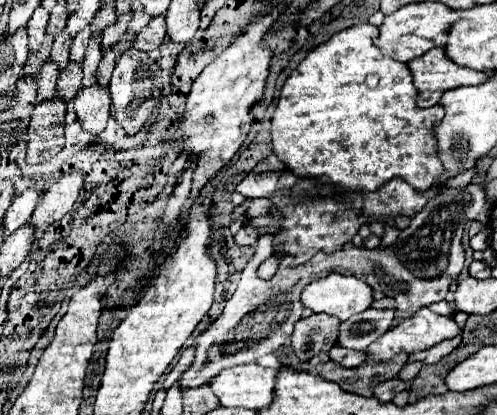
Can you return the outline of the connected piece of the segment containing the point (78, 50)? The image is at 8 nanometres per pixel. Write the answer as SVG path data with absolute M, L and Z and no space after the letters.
M85 26L73 40L73 46L71 46L71 60L75 62L81 62L83 56L85 56L85 50L87 50L87 42L91 38L91 26Z

